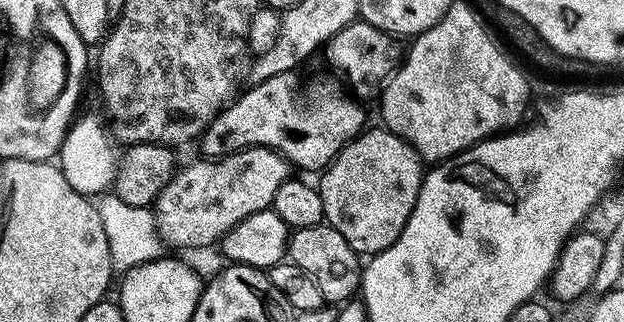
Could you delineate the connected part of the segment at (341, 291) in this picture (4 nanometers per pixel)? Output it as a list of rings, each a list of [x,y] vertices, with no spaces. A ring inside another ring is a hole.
[[[323,223],[293,230],[289,234],[288,259],[293,265],[300,267],[300,271],[316,279],[316,287],[320,287],[323,302],[346,303],[359,292],[364,268],[363,258],[352,251],[352,247],[348,247],[344,235],[340,235],[336,227]]]

